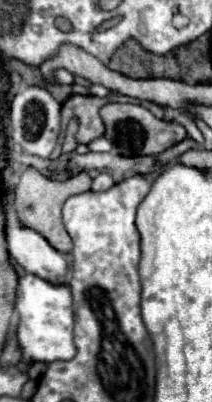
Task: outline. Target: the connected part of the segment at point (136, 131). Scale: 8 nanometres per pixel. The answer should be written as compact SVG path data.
M104 104L100 108L100 116L106 124L106 138L114 142L114 152L120 156L156 156L176 142L184 140L186 132L182 126L174 122L158 120L150 110L138 104Z

